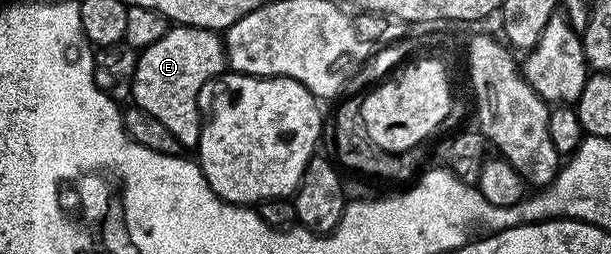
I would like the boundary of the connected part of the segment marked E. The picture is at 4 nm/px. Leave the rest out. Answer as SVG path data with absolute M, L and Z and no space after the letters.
M172 26L154 44L139 51L131 101L158 120L179 140L181 147L199 147L202 125L202 88L219 79L226 70L224 39L217 31Z

